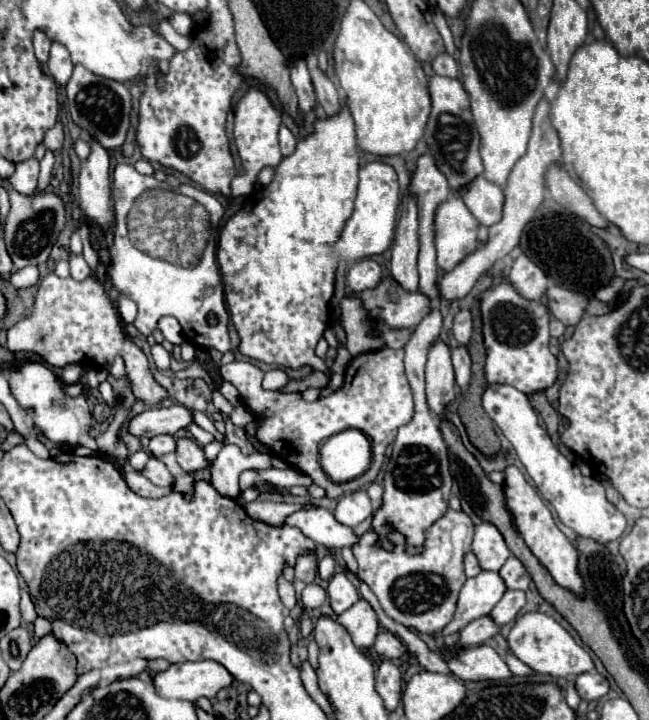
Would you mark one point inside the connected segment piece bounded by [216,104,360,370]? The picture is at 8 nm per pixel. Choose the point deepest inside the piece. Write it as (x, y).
(276, 254)

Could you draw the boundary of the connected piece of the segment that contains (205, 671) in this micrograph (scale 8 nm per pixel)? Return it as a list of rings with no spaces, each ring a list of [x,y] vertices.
[[[212,660],[172,664],[166,672],[154,676],[156,694],[190,702],[196,702],[202,696],[214,698],[222,688],[230,686],[230,682],[230,672]]]

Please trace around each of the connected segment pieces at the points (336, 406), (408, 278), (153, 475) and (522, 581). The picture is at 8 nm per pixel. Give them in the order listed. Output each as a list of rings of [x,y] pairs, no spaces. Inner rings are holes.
[[[382,348],[382,350],[372,350],[372,352],[364,352],[356,358],[350,360],[346,372],[344,372],[344,386],[336,392],[332,392],[330,396],[318,398],[316,402],[306,402],[302,398],[302,394],[292,392],[292,394],[284,394],[284,392],[276,392],[276,390],[264,390],[262,388],[262,378],[264,372],[252,362],[243,362],[234,360],[230,364],[224,364],[220,368],[220,374],[224,380],[228,380],[230,384],[236,386],[236,390],[240,392],[240,400],[242,404],[258,416],[258,430],[256,430],[256,438],[262,444],[268,444],[272,454],[282,458],[282,448],[290,448],[292,452],[296,452],[302,460],[296,462],[298,466],[294,466],[296,470],[300,470],[302,474],[310,476],[314,484],[322,486],[326,490],[326,498],[340,498],[346,492],[356,492],[362,486],[368,486],[370,482],[374,482],[376,474],[380,472],[380,466],[384,462],[384,454],[386,448],[394,442],[396,438],[396,430],[404,424],[408,424],[412,420],[414,414],[414,398],[412,398],[412,390],[408,386],[406,374],[404,374],[404,350],[392,350],[392,348]],[[346,428],[356,428],[362,430],[370,442],[372,442],[372,464],[370,468],[344,484],[332,482],[320,462],[318,462],[318,446],[322,440],[330,438],[332,434],[338,434],[340,430]]]
[[[412,196],[402,200],[402,214],[396,228],[396,238],[392,244],[392,260],[390,274],[392,278],[408,292],[418,290],[418,208]]]
[[[150,456],[150,460],[148,460],[146,468],[142,470],[142,474],[144,474],[150,482],[154,482],[156,486],[172,486],[172,484],[174,484],[174,478],[172,478],[172,474],[168,472],[168,468],[166,468],[158,458],[154,458],[154,456]]]
[[[510,556],[506,560],[506,564],[500,568],[500,576],[502,576],[508,590],[526,590],[530,584],[530,576],[528,576],[526,568],[514,556]]]

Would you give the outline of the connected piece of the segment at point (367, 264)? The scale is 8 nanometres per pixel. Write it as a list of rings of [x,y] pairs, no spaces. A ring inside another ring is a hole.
[[[364,258],[350,268],[346,280],[352,292],[362,292],[362,290],[370,290],[372,286],[378,286],[380,278],[382,278],[380,264],[372,258]]]

